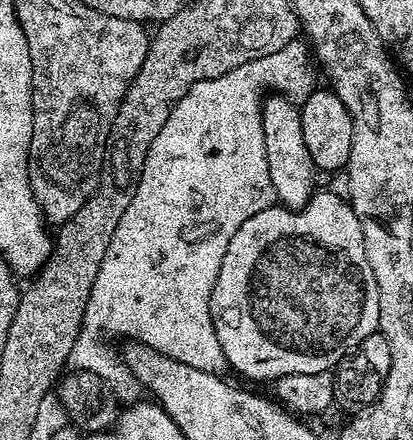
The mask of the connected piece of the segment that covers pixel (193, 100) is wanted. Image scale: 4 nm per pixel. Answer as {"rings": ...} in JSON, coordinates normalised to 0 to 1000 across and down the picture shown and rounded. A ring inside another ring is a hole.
{"rings":[[[712,93],[685,102],[685,111],[676,111],[676,120],[656,120],[646,130],[620,134],[598,148],[579,148],[579,157],[559,157],[550,166],[540,166],[540,175],[482,184],[458,200],[455,211],[429,232],[404,266],[404,284],[395,284],[395,293],[385,293],[385,311],[375,311],[375,320],[366,320],[366,339],[356,348],[356,366],[346,375],[346,393],[332,405],[327,439],[298,484],[288,511],[278,511],[278,530],[269,539],[269,557],[259,557],[259,575],[249,584],[249,593],[240,593],[240,616],[230,620],[230,643],[220,648],[220,675],[206,705],[206,727],[196,741],[191,766],[167,805],[165,832],[169,836],[182,834],[177,839],[189,845],[230,848],[252,870],[264,875],[286,909],[329,909],[339,900],[332,895],[344,895],[346,889],[341,868],[291,823],[271,825],[264,818],[264,789],[252,780],[252,770],[262,761],[305,761],[300,766],[305,773],[356,784],[424,820],[443,820],[443,830],[462,830],[462,839],[492,839],[513,852],[535,852],[547,841],[545,805],[530,784],[530,766],[521,757],[506,686],[511,684],[511,666],[521,657],[521,630],[530,630],[530,602],[540,602],[540,575],[550,575],[550,557],[559,548],[559,539],[569,539],[569,530],[579,520],[579,511],[588,511],[588,502],[617,493],[617,484],[627,484],[646,466],[646,452],[642,452],[642,434],[646,443],[646,339],[637,330],[637,275],[632,273],[632,236],[637,218],[644,214],[642,189],[646,195],[661,198],[651,202],[659,202],[668,214],[712,230],[729,230],[753,205],[748,180],[765,175],[765,159],[770,161],[770,155],[763,150],[763,134],[753,123],[751,100],[738,93]]]}

